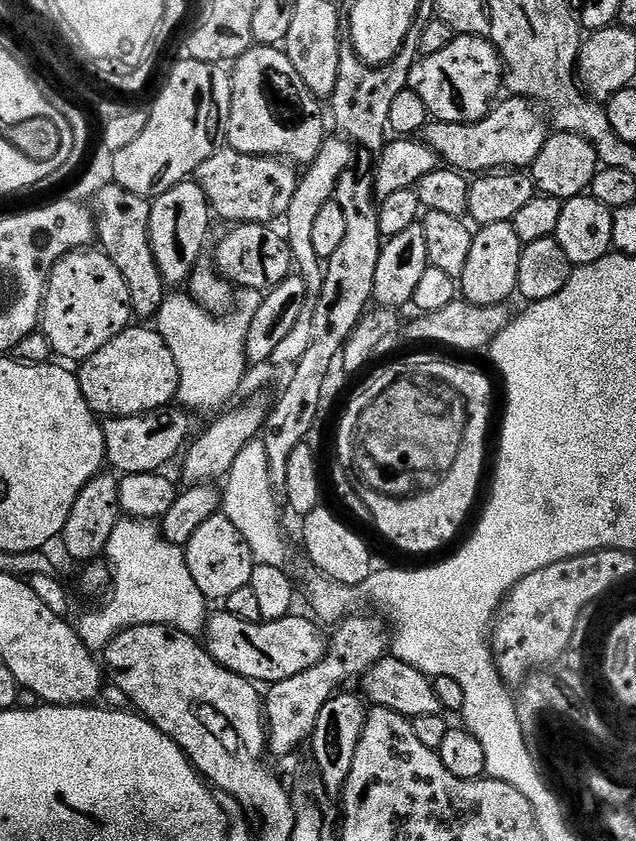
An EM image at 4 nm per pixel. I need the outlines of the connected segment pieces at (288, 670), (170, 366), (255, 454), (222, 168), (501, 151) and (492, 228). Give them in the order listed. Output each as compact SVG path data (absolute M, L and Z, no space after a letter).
M223 610L217 612L217 616L216 613L209 615L202 633L207 651L234 674L245 676L261 685L271 686L279 680L294 678L294 674L302 674L302 670L318 666L318 662L322 662L328 652L328 640L320 633L321 625L307 615L293 614L281 620L266 620L255 624L242 622L242 618L234 618Z
M136 327L125 328L110 342L106 342L102 350L90 354L90 358L86 358L79 365L78 375L82 394L97 417L142 416L145 412L160 412L167 409L176 400L178 365L174 362L174 354L170 354L170 346L166 346L166 342L155 327Z
M262 438L250 441L238 454L237 461L227 474L227 484L228 492L226 488L226 495L222 500L223 511L250 546L255 563L284 568L288 560L288 540L284 537L284 524L280 521L281 501L278 493L272 489L270 466Z
M221 146L217 152L210 154L210 158L206 158L206 162L202 162L202 166L198 166L194 179L198 186L202 186L209 209L219 219L221 216L224 220L232 220L233 225L272 226L277 223L275 220L280 222L285 219L301 177L289 161L278 156L251 156Z
M523 98L507 99L501 99L482 119L473 124L451 124L441 120L429 122L422 129L422 139L434 149L447 167L455 168L457 172L487 174L497 170L531 169L549 138L549 125L545 117L543 120L535 112L537 109L529 101Z
M511 222L483 225L472 237L470 258L466 260L466 270L462 270L462 274L458 278L458 288L463 299L478 306L494 306L511 301L511 296L515 297L518 292L516 283L518 282L518 262L520 261L521 247L520 239L518 234L514 234L514 226Z

